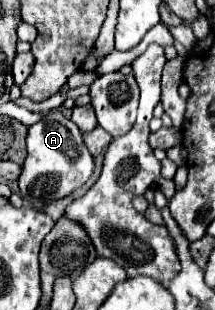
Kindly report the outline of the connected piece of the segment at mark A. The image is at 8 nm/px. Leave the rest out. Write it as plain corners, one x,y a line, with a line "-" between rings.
60,111
46,113
40,123
28,129
26,149
28,149
28,157
22,165
18,183
20,183
20,195
24,203
34,209
42,209
48,203
64,199
66,195
82,187
94,171
94,157
86,149
80,129
70,119
66,119

